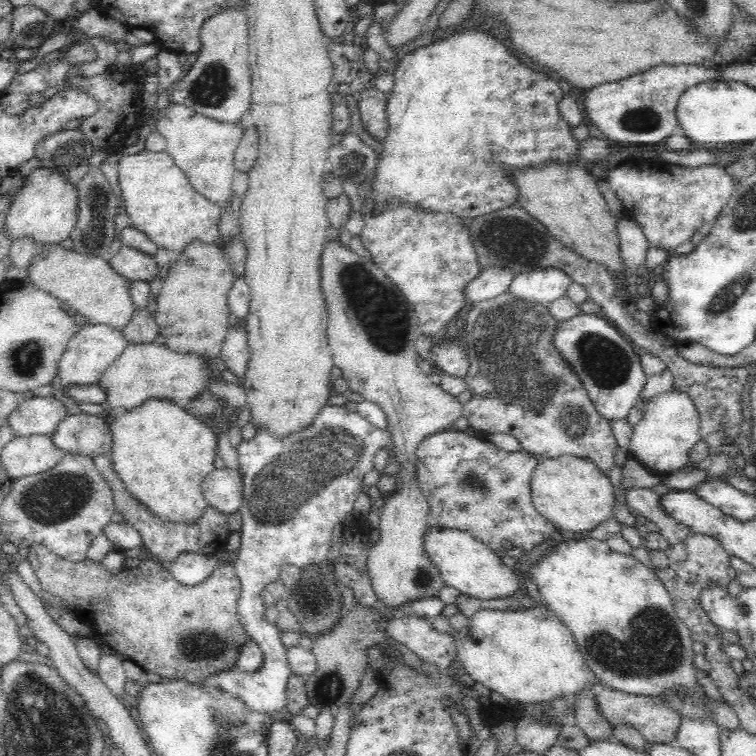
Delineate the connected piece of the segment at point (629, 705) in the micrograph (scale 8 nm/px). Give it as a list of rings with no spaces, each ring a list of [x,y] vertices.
[[[610,687],[597,690],[595,696],[597,710],[604,717],[606,722],[614,729],[616,726],[631,726],[635,728],[644,740],[651,744],[673,744],[681,716],[661,700],[653,696],[628,694]]]

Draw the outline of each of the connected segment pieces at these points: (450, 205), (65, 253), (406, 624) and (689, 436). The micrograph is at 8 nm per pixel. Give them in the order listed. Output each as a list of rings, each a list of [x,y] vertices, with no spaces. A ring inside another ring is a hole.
[[[448,31],[446,34],[438,35],[432,43],[406,53],[403,59],[397,60],[393,75],[395,85],[392,94],[387,95],[389,129],[386,139],[381,144],[382,150],[377,154],[377,165],[373,170],[370,186],[363,196],[363,213],[365,216],[382,214],[382,212],[386,212],[390,208],[390,204],[396,206],[401,202],[405,206],[411,206],[414,210],[445,212],[446,214],[455,214],[456,216],[473,219],[514,205],[517,188],[511,181],[509,170],[529,167],[530,165],[543,165],[548,159],[568,162],[577,160],[579,142],[572,137],[572,127],[560,118],[557,109],[558,103],[565,93],[546,74],[532,72],[530,68],[518,64],[516,58],[508,52],[508,48],[504,44],[500,44],[498,38],[486,36],[484,32],[460,31],[459,33],[453,33]]]
[[[42,244],[35,252],[28,268],[30,283],[67,302],[87,323],[107,324],[121,332],[128,326],[138,309],[130,296],[131,280],[114,271],[109,261],[63,249],[60,244]]]
[[[393,616],[385,624],[387,635],[398,644],[407,646],[420,660],[438,670],[448,669],[457,657],[455,637],[437,632],[431,620],[417,616]]]
[[[676,389],[658,394],[645,404],[641,422],[633,428],[630,438],[630,454],[657,474],[676,472],[685,467],[689,452],[701,440],[701,415],[692,398]]]

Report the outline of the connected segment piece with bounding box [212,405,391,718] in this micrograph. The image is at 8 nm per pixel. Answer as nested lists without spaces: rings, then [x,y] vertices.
[[[322,406],[320,412],[306,428],[296,429],[289,435],[276,437],[270,429],[260,426],[250,439],[242,439],[235,446],[238,458],[237,470],[242,478],[241,505],[241,546],[236,550],[232,565],[241,580],[241,593],[237,600],[237,618],[242,631],[261,650],[262,664],[253,671],[240,668],[218,669],[212,674],[214,686],[229,692],[234,698],[258,714],[270,714],[277,718],[285,716],[287,702],[287,681],[291,668],[287,664],[284,643],[279,630],[264,617],[266,607],[262,591],[268,584],[281,580],[282,568],[289,564],[301,571],[312,564],[322,564],[326,559],[332,530],[338,523],[345,524],[353,511],[353,504],[361,494],[364,475],[373,470],[374,456],[386,448],[390,449],[391,434],[386,428],[376,428],[357,412],[350,412],[344,406]]]

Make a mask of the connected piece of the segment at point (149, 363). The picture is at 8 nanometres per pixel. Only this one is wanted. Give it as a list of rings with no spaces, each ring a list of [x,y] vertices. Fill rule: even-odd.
[[[156,342],[129,344],[122,355],[108,366],[97,384],[106,393],[104,407],[107,411],[119,407],[125,411],[135,410],[153,399],[180,404],[182,400],[190,400],[208,389],[211,379],[209,367],[208,359],[178,354]]]

